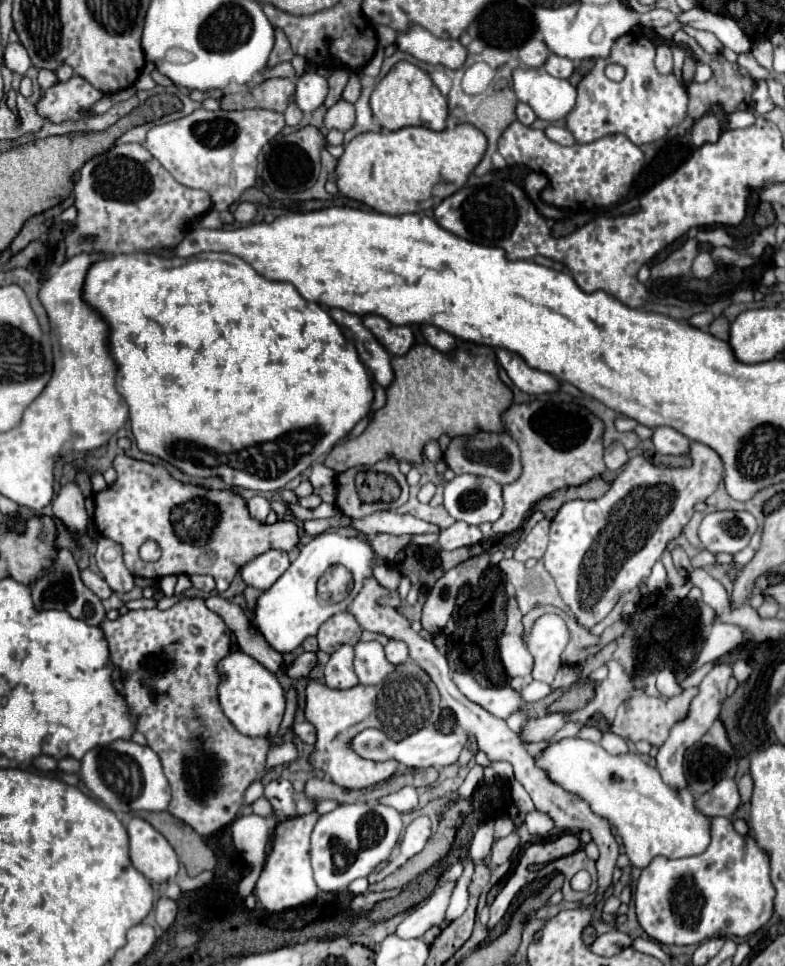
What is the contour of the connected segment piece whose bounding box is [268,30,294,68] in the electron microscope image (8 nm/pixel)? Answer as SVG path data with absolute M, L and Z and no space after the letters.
M276 30L276 44L274 44L274 50L270 54L270 60L268 60L268 68L274 68L276 64L280 62L286 62L286 60L292 60L294 52L290 50L290 44L288 44L288 38L282 30Z

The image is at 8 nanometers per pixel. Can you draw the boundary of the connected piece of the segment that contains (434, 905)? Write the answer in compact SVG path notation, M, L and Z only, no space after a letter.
M454 864L450 866L442 876L440 876L440 884L436 886L436 890L430 894L430 898L422 904L416 906L396 928L396 936L398 938L422 938L426 930L430 930L432 926L440 926L444 920L444 912L448 908L448 900L450 894L456 886L456 880L460 878L464 866L462 864Z

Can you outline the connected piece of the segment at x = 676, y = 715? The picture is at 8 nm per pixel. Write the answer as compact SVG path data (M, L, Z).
M634 687L630 690L628 700L624 700L618 708L616 720L612 722L610 730L620 734L626 740L638 742L638 740L648 740L652 746L662 746L664 740L668 738L670 728L682 720L688 712L690 700L698 694L698 688L690 688L690 692L682 692L680 696L674 696L672 700L660 700L660 698L650 698L644 694L642 688Z

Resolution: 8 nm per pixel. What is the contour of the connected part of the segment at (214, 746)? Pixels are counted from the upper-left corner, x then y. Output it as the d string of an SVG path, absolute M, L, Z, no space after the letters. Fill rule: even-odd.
M184 598L184 600L178 600L172 608L168 610L158 610L158 608L150 608L150 610L130 610L126 614L122 614L120 618L116 618L114 622L110 620L104 620L100 624L102 632L104 632L104 638L108 642L108 650L110 650L110 662L120 668L122 672L122 684L124 684L124 690L122 690L122 696L128 704L128 710L130 714L134 714L138 720L136 720L136 730L142 732L148 740L148 746L160 756L162 760L162 766L164 766L164 774L172 786L172 802L170 802L170 808L168 812L174 814L178 820L186 822L188 826L192 826L200 836L210 836L218 830L222 830L224 826L232 824L234 818L238 816L238 810L242 808L242 794L244 790L250 786L252 780L260 778L266 770L264 770L264 762L266 762L266 752L268 752L268 746L270 742L266 738L250 738L250 736L244 736L240 734L232 722L224 716L222 708L220 708L220 702L218 702L218 684L220 684L220 674L216 670L216 664L226 658L230 654L230 634L208 634L208 624L194 624L196 628L200 628L198 634L192 634L190 632L190 604L196 602L198 598Z

